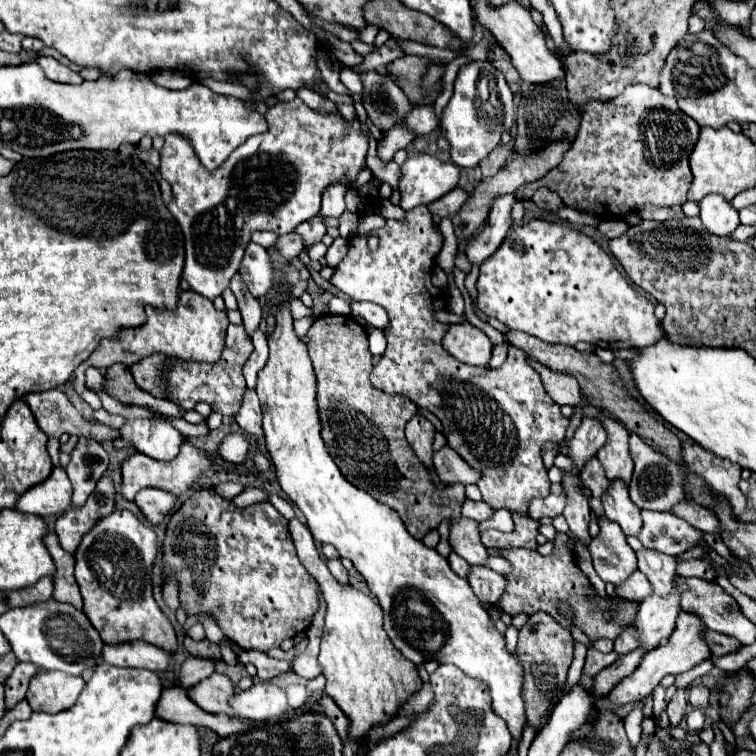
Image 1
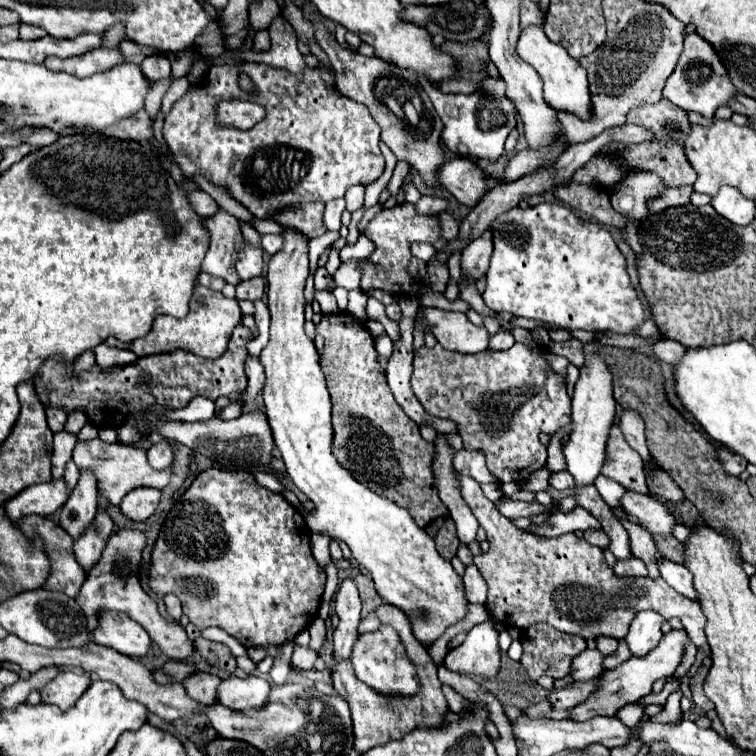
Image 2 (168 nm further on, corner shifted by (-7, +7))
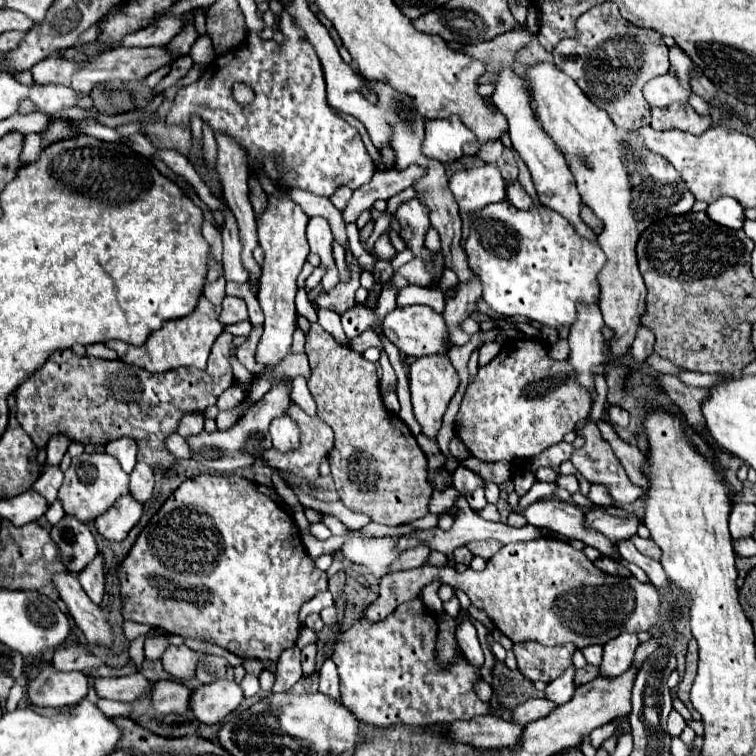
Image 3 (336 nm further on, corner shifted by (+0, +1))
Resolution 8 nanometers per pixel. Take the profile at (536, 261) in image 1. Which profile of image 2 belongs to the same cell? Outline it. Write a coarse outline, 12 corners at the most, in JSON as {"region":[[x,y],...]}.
{"region":[[564,204],[490,224],[486,306],[636,334],[612,234]]}

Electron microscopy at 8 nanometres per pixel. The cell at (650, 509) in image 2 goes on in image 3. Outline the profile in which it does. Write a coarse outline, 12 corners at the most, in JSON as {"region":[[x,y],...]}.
{"region":[[591,484],[587,498],[595,506],[611,506],[609,492],[601,484]]}

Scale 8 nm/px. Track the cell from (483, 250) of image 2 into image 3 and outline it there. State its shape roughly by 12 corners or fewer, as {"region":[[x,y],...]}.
{"region":[[481,282],[457,286],[441,314],[447,346],[463,346],[471,336],[461,322],[477,312]]}

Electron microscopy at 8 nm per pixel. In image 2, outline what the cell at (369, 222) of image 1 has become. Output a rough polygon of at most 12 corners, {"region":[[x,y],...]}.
{"region":[[462,156],[444,162],[436,180],[466,206],[486,192],[482,170]]}

